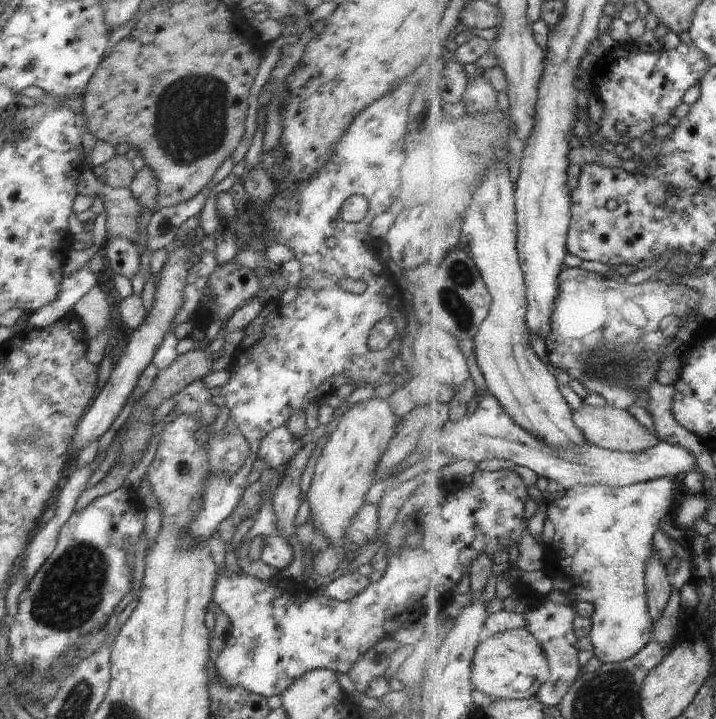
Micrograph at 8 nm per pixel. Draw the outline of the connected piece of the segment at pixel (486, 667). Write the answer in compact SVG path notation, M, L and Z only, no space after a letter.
M527 627L485 637L477 648L473 685L496 699L529 699L538 696L552 674L549 656L538 637Z

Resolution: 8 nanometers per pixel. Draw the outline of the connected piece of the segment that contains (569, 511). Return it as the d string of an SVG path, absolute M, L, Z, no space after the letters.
M670 475L629 487L579 484L548 504L542 543L549 558L557 561L560 570L560 576L554 579L554 588L564 592L574 602L589 601L595 605L589 636L594 641L596 656L604 664L630 660L654 640L655 620L648 598L649 562L655 555L656 533L664 528L682 491L681 477Z

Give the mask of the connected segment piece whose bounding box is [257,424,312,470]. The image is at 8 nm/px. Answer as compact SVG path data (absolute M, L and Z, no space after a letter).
M286 424L271 430L262 439L257 455L266 462L268 468L277 470L294 458L304 445L311 442L311 430L308 430L308 438L305 442L304 439L299 439L298 435L293 436L293 432Z

